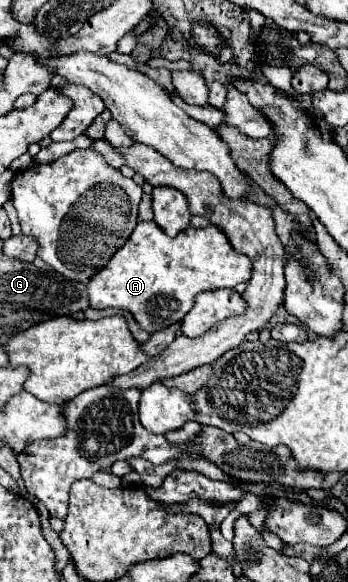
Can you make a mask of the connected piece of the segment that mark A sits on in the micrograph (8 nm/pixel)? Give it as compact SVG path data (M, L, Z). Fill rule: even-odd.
M155 221L137 223L127 243L115 253L111 263L103 267L87 283L89 305L93 309L117 307L129 311L139 327L149 335L179 323L193 307L193 299L201 291L235 287L251 279L251 259L235 253L221 229L209 225L205 229L187 227L177 237L165 235Z

